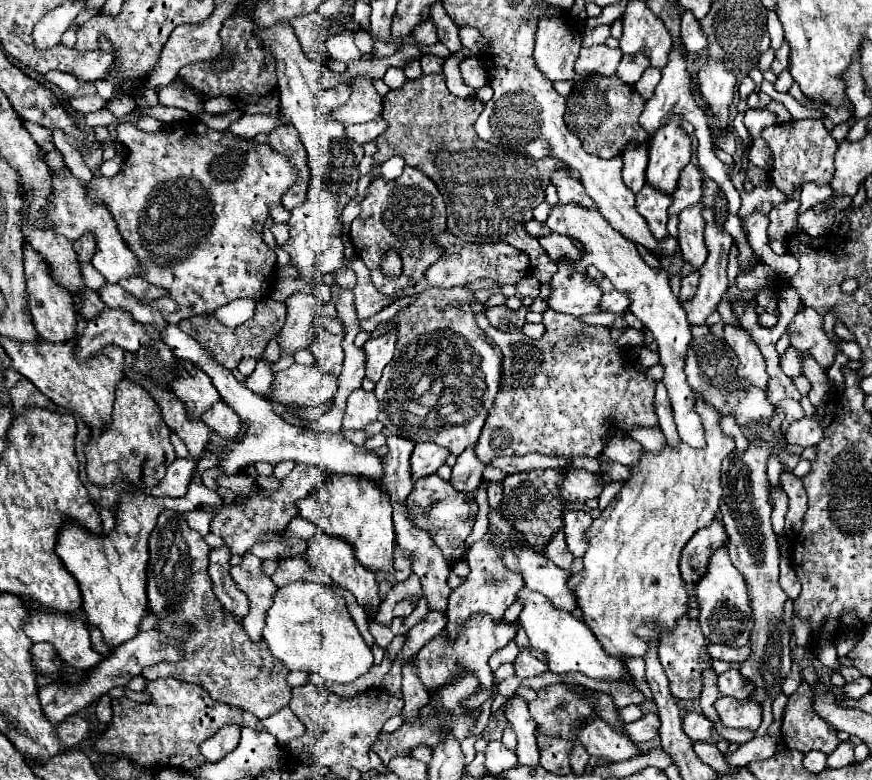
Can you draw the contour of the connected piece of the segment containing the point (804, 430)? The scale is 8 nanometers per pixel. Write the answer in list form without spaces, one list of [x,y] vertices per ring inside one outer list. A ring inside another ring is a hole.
[[[813,414],[813,416],[805,416],[797,422],[793,422],[789,426],[789,430],[785,432],[785,440],[789,444],[797,444],[797,446],[803,446],[803,448],[819,444],[823,440],[823,430],[819,426],[819,416]]]

